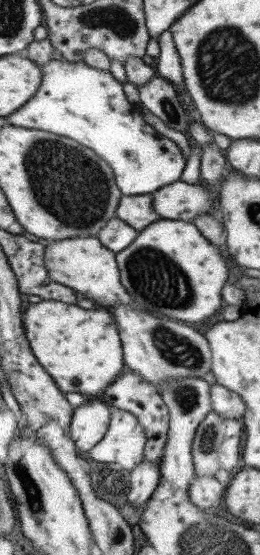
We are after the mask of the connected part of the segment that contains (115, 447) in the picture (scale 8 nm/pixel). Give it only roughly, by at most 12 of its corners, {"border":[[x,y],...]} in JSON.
{"border":[[113,409],[91,459],[134,471],[145,457],[145,427]]}

